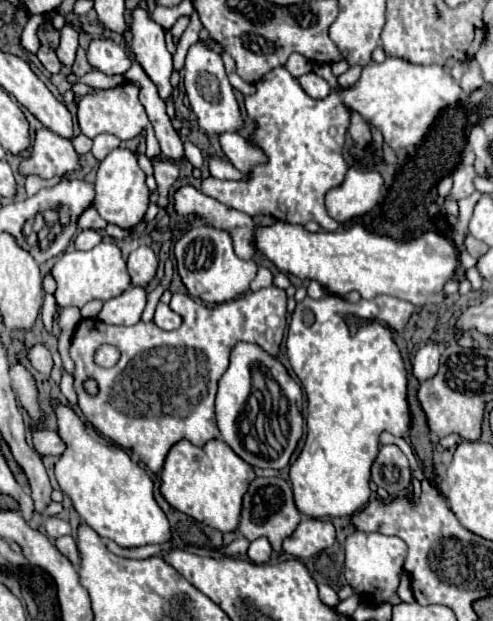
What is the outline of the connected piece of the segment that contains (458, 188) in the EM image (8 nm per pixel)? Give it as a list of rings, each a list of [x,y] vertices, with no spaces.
[[[465,165],[465,167],[457,169],[453,173],[453,191],[451,191],[449,199],[459,201],[463,197],[469,197],[475,191],[475,185],[473,185],[475,177],[477,177],[477,173],[475,173],[473,165]]]

